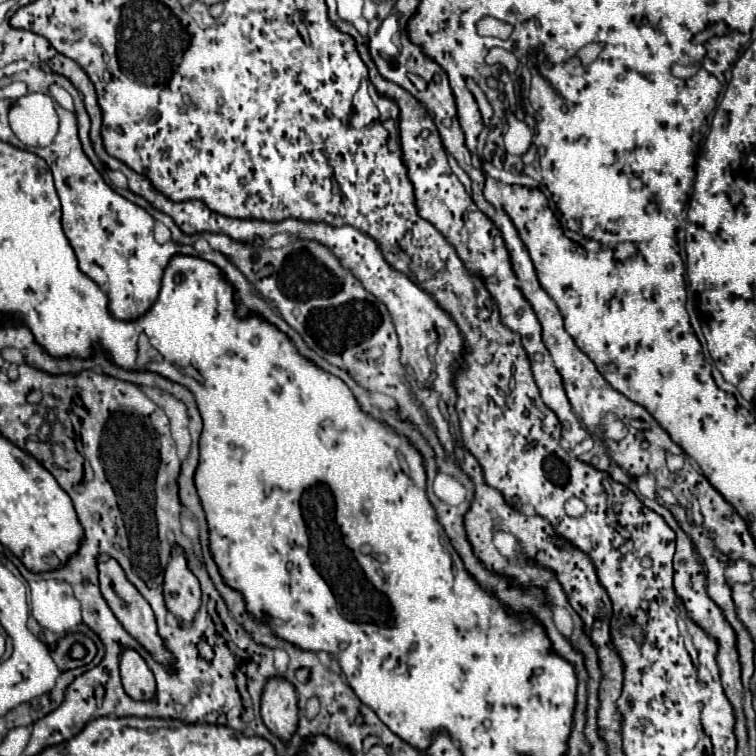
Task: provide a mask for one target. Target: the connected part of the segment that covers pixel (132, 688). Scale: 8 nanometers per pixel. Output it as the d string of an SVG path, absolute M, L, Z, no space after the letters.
M124 650L120 658L120 676L124 690L132 700L152 700L156 694L154 676L136 650Z

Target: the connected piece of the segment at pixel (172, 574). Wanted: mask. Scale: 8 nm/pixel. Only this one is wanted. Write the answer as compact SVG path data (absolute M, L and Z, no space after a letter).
M178 546L172 548L172 562L164 574L164 602L168 612L180 622L190 624L200 608L200 584L188 568L188 562Z

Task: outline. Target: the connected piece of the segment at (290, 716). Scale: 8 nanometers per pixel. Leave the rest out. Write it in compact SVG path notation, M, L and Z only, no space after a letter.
M270 678L262 694L262 720L280 740L290 740L298 728L298 698L284 678Z

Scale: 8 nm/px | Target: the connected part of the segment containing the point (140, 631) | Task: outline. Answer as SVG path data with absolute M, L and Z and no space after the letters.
M110 558L108 562L100 562L98 570L100 570L100 590L102 590L102 596L106 598L110 610L114 612L114 616L128 630L128 634L134 636L144 646L144 650L148 650L154 656L156 662L160 662L160 664L164 664L164 666L168 666L172 670L172 664L174 664L172 652L168 652L168 648L164 648L164 640L158 634L156 618L154 618L154 612L152 612L150 604L144 600L144 596L140 596L140 592L136 592L136 588L124 576L124 570L120 568L120 564L116 560Z

